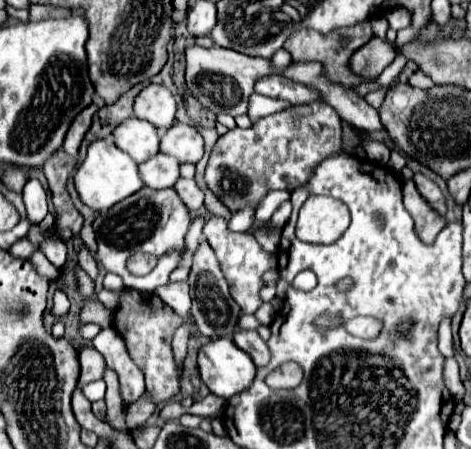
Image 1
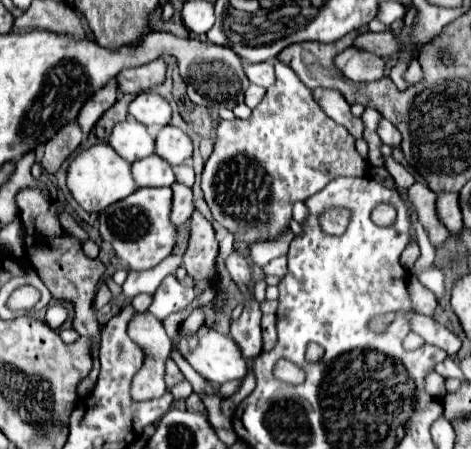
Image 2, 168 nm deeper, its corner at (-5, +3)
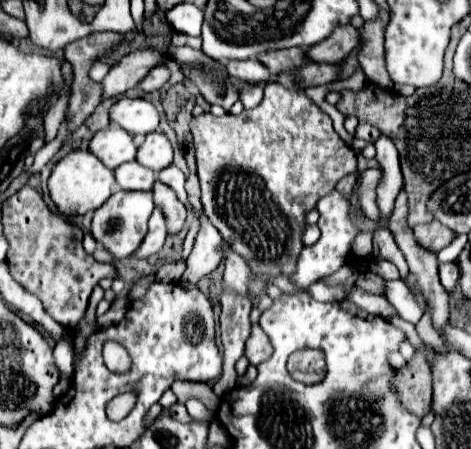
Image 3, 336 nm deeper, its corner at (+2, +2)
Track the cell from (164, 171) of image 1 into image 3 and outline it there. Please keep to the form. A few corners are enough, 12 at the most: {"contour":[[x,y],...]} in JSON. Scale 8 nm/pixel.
{"contour":[[136,161],[116,167],[120,189],[150,191],[156,173]]}

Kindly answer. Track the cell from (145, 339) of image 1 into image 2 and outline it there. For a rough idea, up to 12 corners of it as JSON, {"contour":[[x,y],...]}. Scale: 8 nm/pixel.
{"contour":[[173,360],[165,362],[165,382],[173,388],[183,380],[181,370]]}

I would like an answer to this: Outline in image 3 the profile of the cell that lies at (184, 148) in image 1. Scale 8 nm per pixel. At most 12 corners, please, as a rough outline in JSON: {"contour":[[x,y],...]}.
{"contour":[[150,133],[138,147],[136,161],[152,171],[172,163],[172,145]]}

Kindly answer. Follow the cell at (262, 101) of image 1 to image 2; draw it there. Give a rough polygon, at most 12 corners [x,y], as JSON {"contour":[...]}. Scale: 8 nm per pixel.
{"contour":[[251,84],[245,104],[253,110],[265,96],[265,88]]}

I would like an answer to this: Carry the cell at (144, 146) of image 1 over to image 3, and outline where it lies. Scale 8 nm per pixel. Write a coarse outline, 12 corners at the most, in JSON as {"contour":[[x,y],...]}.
{"contour":[[116,125],[88,149],[110,169],[136,157],[132,135]]}

